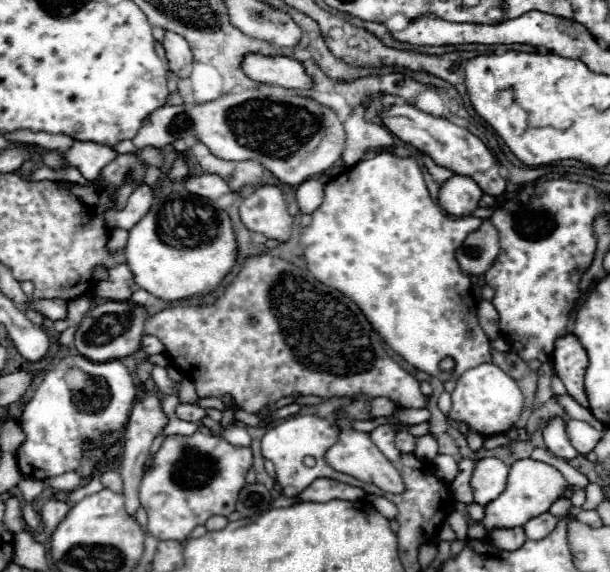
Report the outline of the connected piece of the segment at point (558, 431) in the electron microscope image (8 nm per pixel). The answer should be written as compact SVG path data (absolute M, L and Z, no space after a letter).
M554 416L546 422L542 436L544 436L544 444L546 444L548 452L552 452L554 456L564 458L564 460L572 460L578 456L578 452L574 450L574 446L570 444L570 438L566 434L566 422L560 416Z

